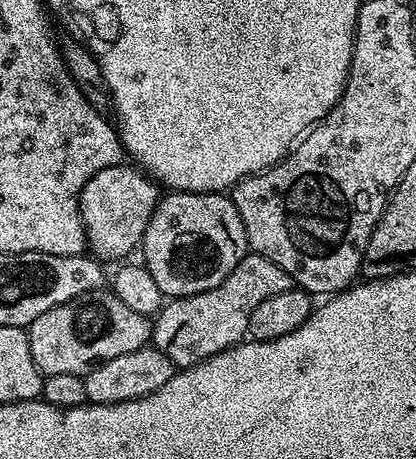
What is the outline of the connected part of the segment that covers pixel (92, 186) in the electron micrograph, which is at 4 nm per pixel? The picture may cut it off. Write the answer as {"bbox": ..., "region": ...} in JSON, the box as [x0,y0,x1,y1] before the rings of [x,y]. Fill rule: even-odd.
{"bbox":[79,164,162,264],"region":[[[122,164],[95,172],[95,176],[83,184],[79,200],[79,212],[85,225],[85,241],[92,257],[105,264],[117,264],[128,259],[125,257],[140,247],[143,232],[162,197],[158,183],[136,165]]]}

